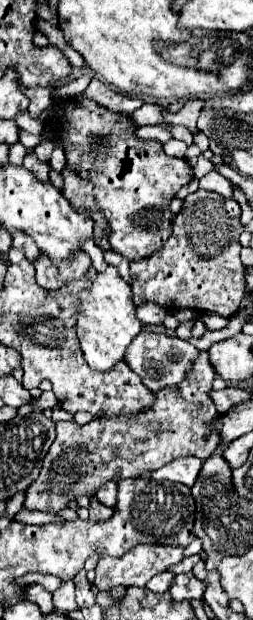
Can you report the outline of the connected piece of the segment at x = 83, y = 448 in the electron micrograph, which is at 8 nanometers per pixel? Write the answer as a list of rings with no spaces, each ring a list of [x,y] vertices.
[[[200,352],[188,378],[178,386],[156,392],[154,406],[140,416],[94,418],[84,426],[76,422],[58,422],[56,440],[44,458],[40,476],[26,490],[22,508],[32,512],[62,512],[70,502],[76,502],[78,496],[96,496],[100,486],[110,480],[120,482],[124,478],[150,476],[154,470],[180,456],[210,458],[220,444],[220,432],[212,426],[220,418],[210,398],[214,378],[216,372],[210,366],[208,352]]]

